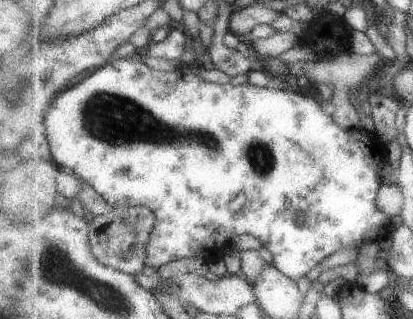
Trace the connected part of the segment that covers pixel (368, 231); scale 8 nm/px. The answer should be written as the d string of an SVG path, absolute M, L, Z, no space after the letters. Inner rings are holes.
M137 57L117 58L109 66L97 70L81 84L77 84L65 93L59 95L55 104L51 106L46 117L46 132L43 150L52 157L61 168L76 173L83 178L87 184L91 184L105 200L112 206L149 206L157 214L157 224L151 232L149 248L147 248L147 265L149 267L161 268L177 258L189 258L199 256L201 250L215 252L215 232L225 242L230 242L233 236L242 234L257 236L272 252L274 263L281 272L290 278L298 280L307 275L317 264L325 258L333 256L339 250L360 249L363 244L379 242L383 238L395 235L396 227L393 226L393 216L387 216L377 203L379 192L381 192L380 171L387 165L389 146L385 146L376 134L359 127L347 129L335 122L335 118L326 110L326 106L319 104L317 98L305 96L291 90L273 90L273 88L261 88L245 83L240 86L233 84L215 84L203 80L199 74L193 74L189 68L180 66L174 72L159 72L149 68ZM304 212L305 222L297 224L297 213Z

